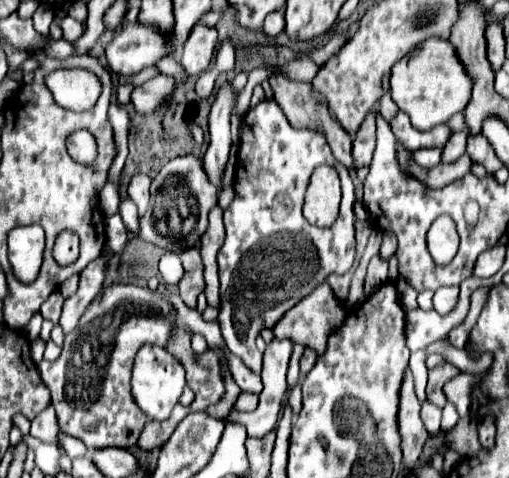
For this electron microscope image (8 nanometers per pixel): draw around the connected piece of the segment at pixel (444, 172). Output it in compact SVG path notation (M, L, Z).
M464 154L460 156L456 162L444 164L440 162L434 168L418 168L418 164L414 164L414 158L408 158L408 170L412 176L416 176L416 180L422 180L422 184L426 184L428 188L442 188L446 184L450 184L456 178L462 178L466 172L470 172L470 156Z

